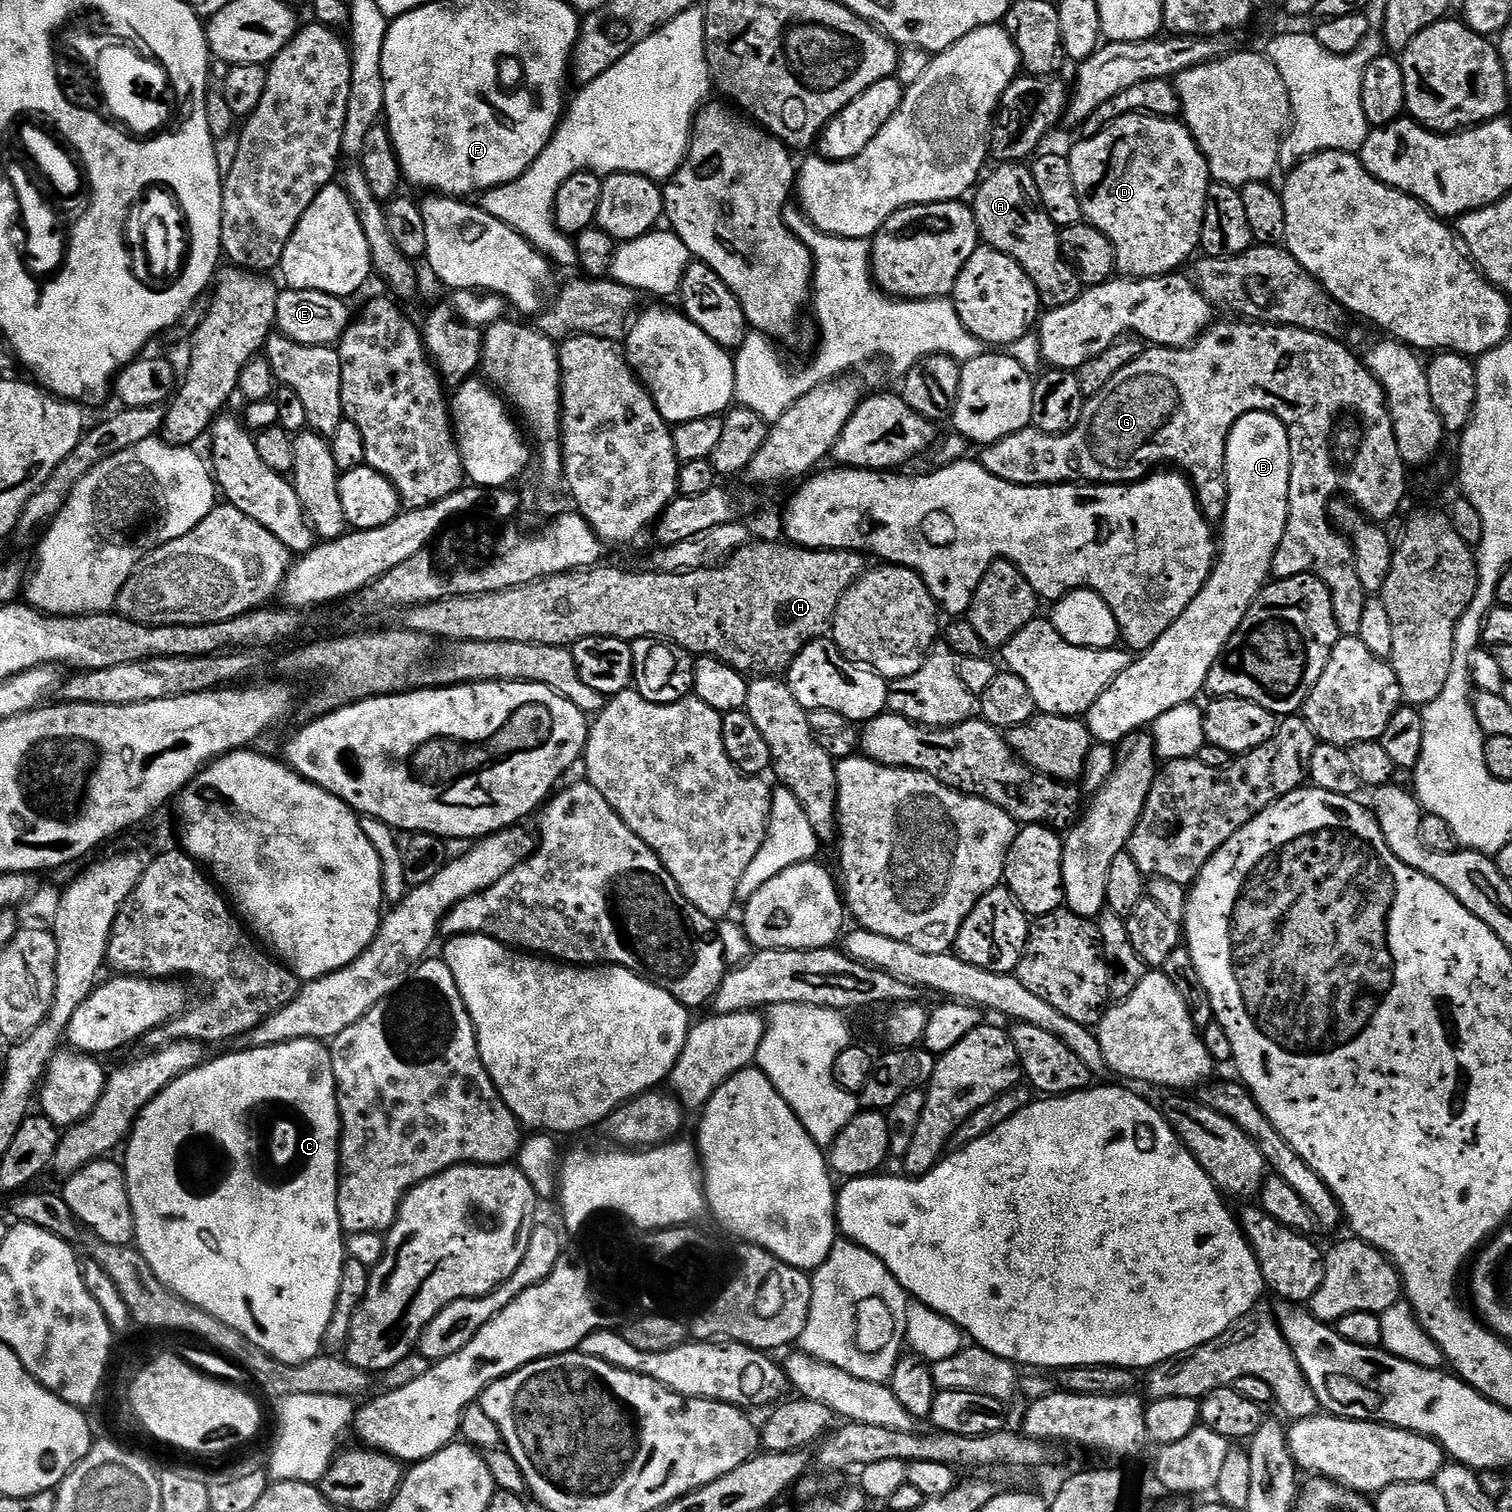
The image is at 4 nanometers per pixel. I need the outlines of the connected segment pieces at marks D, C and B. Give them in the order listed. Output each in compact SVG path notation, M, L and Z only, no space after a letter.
M1133 112L1130 116L1119 116L1111 124L1101 127L1099 131L1100 133L1097 136L1092 136L1089 140L1078 141L1073 146L1072 152L1067 153L1068 165L1074 174L1074 190L1078 194L1078 202L1080 203L1084 220L1094 225L1102 234L1106 234L1106 238L1110 238L1116 255L1116 272L1121 277L1147 278L1149 276L1167 276L1175 273L1179 269L1176 267L1184 263L1187 265L1193 259L1192 251L1197 251L1200 248L1200 231L1204 225L1204 207L1206 206L1208 185L1210 183L1210 173L1206 158L1201 154L1188 125L1176 118L1150 116L1143 112Z
M292 1040L288 1044L268 1044L264 1048L248 1046L245 1052L232 1052L229 1056L211 1060L167 1084L136 1118L126 1144L128 1197L136 1223L134 1244L143 1254L146 1267L173 1294L226 1322L226 1326L238 1330L238 1334L278 1362L301 1364L321 1355L326 1326L330 1326L330 1318L334 1314L334 1302L338 1298L342 1266L346 1259L346 1233L340 1227L340 1211L336 1201L342 1175L342 1129L336 1076L332 1073L332 1054L319 1040Z
M1252 411L1242 416L1235 423L1231 430L1231 434L1225 437L1224 451L1222 454L1222 464L1225 473L1225 507L1222 514L1222 538L1220 537L1220 547L1218 550L1217 561L1213 565L1211 575L1208 577L1207 582L1204 584L1202 590L1196 595L1190 602L1190 606L1183 611L1178 619L1176 619L1170 627L1164 631L1158 639L1149 647L1143 651L1142 655L1139 655L1122 674L1114 680L1102 695L1096 700L1094 706L1090 711L1085 713L1084 721L1088 725L1088 731L1091 733L1093 739L1097 743L1117 745L1118 741L1128 737L1130 734L1138 731L1140 728L1149 727L1154 724L1158 717L1161 717L1167 710L1172 710L1176 706L1193 703L1197 698L1196 696L1203 693L1205 686L1205 680L1209 676L1210 670L1213 668L1214 662L1224 652L1225 646L1228 644L1230 638L1236 633L1238 626L1242 624L1242 619L1245 618L1249 612L1250 606L1256 600L1256 596L1269 581L1271 577L1273 556L1277 552L1278 546L1281 544L1282 535L1285 533L1286 522L1288 521L1289 510L1289 480L1290 470L1292 469L1292 455L1290 454L1290 442L1289 433L1282 420L1278 419L1275 414L1264 411Z

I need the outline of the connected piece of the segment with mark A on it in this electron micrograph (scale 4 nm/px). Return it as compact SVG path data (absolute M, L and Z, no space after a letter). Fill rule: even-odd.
M1004 162L997 168L1000 168L997 172L989 171L979 181L974 192L974 211L981 241L987 247L996 248L1002 254L1014 258L1022 270L1026 270L1045 309L1070 306L1070 302L1080 297L1082 285L1061 253L1060 229L1040 204L1031 167L1020 162Z

